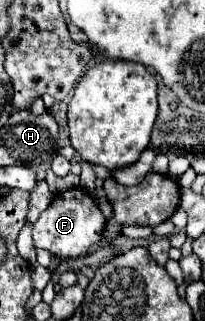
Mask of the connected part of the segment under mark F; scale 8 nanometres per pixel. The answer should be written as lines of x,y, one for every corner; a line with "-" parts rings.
75,187
53,197
51,205
41,213
41,217
33,225
33,243
49,251
51,255
59,257
61,261
79,259
101,243
105,225
107,225
107,219
97,207
97,203
93,201
93,197
85,189

